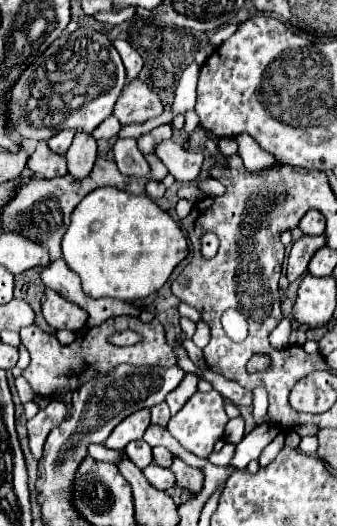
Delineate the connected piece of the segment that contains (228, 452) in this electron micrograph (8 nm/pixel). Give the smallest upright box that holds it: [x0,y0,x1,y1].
[208,443,236,467]

